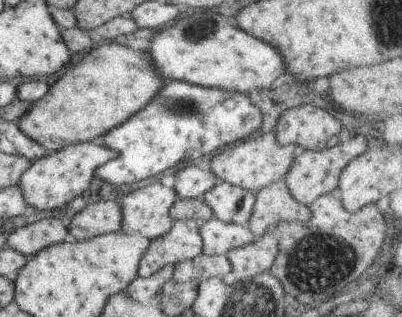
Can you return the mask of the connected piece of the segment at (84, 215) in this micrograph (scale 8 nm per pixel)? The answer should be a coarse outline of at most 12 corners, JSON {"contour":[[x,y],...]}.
{"contour":[[114,200],[88,204],[68,225],[82,241],[117,232],[122,210]]}

